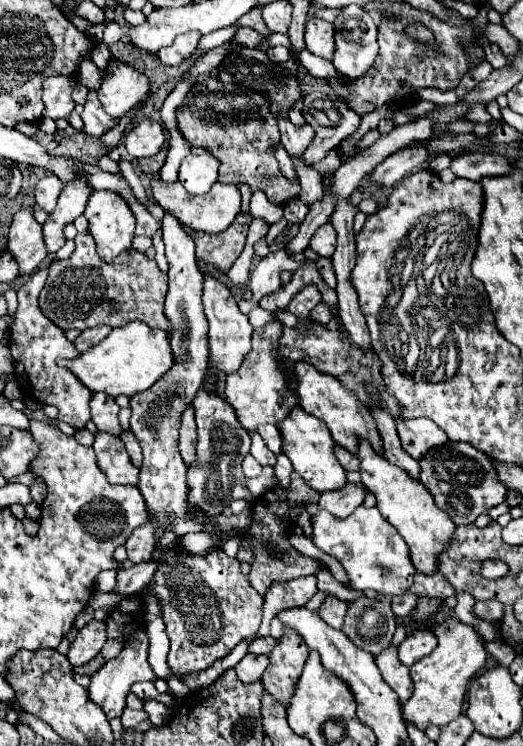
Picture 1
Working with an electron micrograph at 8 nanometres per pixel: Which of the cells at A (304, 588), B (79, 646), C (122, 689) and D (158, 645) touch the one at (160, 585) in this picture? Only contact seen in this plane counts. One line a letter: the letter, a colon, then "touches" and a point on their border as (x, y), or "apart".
A: touches (261, 615)
B: touches (106, 630)
C: touches (131, 634)
D: touches (165, 630)

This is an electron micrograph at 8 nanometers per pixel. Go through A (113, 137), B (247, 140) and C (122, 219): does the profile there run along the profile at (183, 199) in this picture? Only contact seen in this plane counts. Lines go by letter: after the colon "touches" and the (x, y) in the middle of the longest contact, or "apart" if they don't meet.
A: apart
B: touches (227, 183)
C: apart

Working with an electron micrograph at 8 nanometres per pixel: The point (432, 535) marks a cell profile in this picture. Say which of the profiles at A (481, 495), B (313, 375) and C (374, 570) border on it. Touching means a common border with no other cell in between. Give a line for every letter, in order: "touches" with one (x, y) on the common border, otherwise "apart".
A: touches (437, 504)
B: touches (370, 446)
C: touches (400, 534)

